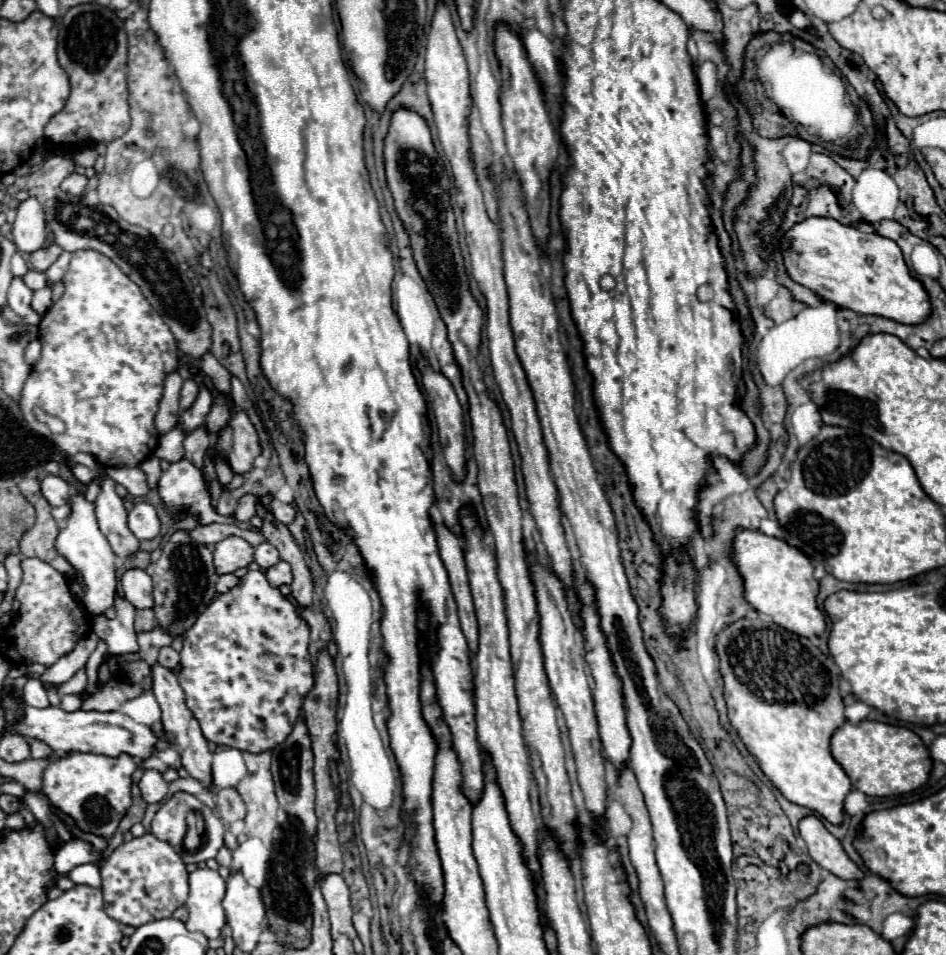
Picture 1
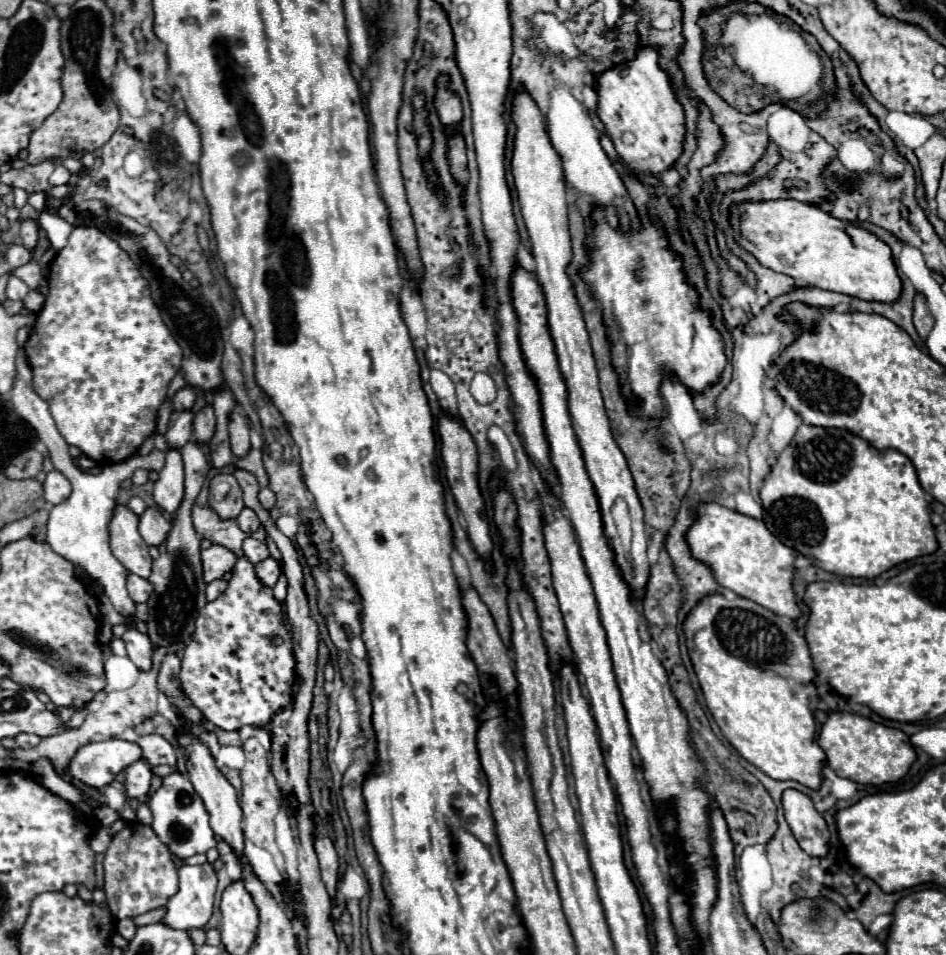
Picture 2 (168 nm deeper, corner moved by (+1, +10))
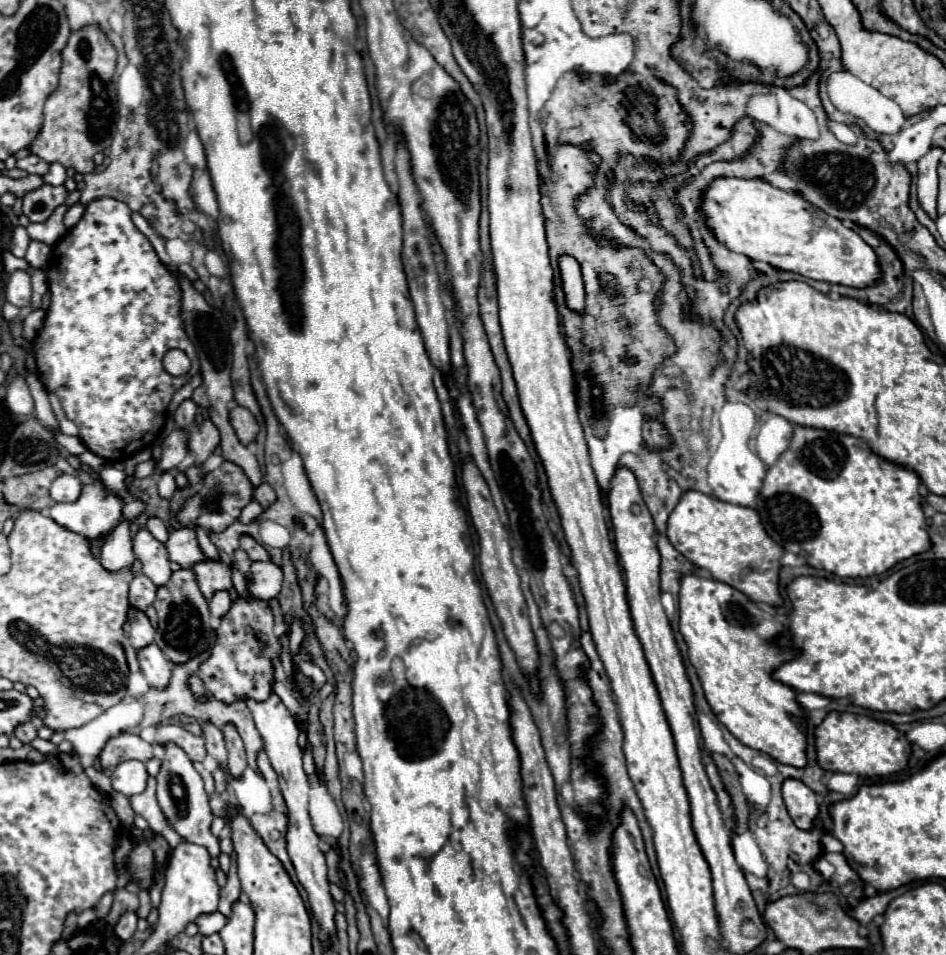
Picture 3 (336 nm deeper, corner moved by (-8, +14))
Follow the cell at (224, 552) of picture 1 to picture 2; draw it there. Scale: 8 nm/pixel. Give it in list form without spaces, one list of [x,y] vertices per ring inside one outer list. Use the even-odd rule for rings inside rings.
[[[211,544],[201,552],[201,560],[203,560],[205,582],[213,582],[217,578],[223,578],[229,570],[233,570],[237,556],[221,544]]]

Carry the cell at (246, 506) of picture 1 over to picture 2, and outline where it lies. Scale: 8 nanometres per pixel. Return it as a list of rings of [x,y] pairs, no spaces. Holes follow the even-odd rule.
[[[217,476],[213,482],[227,482],[229,492],[223,498],[217,498],[215,494],[209,496],[209,506],[221,516],[221,518],[237,518],[243,510],[243,492],[235,480],[235,476]]]

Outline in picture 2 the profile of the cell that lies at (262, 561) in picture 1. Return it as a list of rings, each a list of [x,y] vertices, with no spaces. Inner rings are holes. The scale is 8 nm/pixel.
[[[247,538],[247,540],[243,542],[243,552],[245,552],[245,558],[251,560],[253,564],[269,558],[269,548],[267,548],[267,544],[261,542],[261,540],[255,540],[255,538]]]

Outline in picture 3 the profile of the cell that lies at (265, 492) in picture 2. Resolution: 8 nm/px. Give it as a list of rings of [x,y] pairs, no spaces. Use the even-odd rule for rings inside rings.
[[[262,482],[260,486],[254,488],[252,498],[254,498],[262,508],[268,508],[270,504],[276,502],[276,494],[274,494],[274,490],[270,488],[270,484],[266,484],[266,482]]]

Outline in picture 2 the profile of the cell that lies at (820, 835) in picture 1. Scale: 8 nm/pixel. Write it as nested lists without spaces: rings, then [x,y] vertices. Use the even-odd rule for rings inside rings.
[[[785,790],[783,794],[783,810],[789,828],[793,830],[799,846],[817,858],[825,858],[829,854],[831,834],[823,816],[815,810],[809,796],[797,790]]]

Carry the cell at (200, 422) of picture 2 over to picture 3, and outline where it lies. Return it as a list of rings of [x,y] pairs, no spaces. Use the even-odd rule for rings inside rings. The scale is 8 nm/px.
[[[210,420],[202,422],[200,426],[188,432],[188,450],[196,456],[196,466],[202,466],[206,462],[206,458],[214,452],[218,442],[220,442],[220,434]]]

